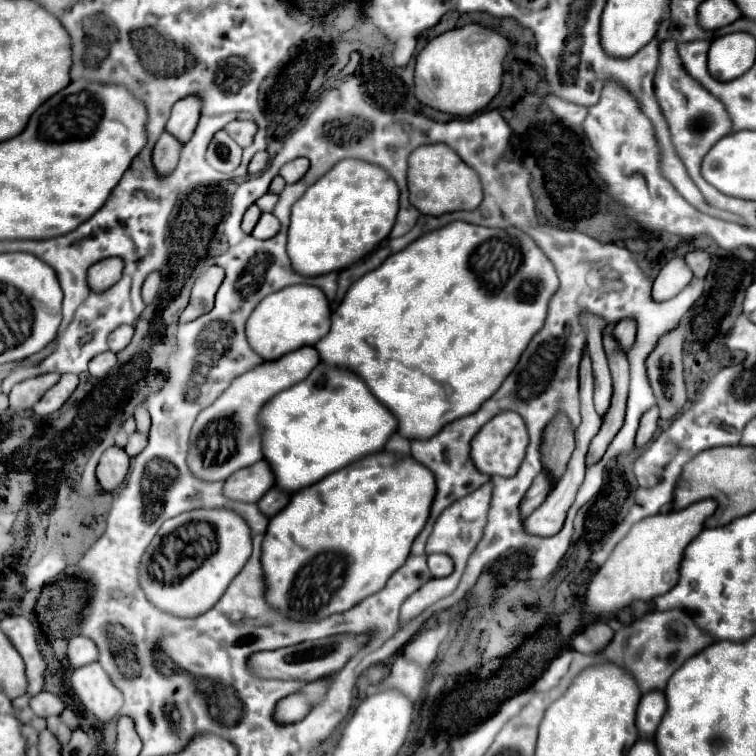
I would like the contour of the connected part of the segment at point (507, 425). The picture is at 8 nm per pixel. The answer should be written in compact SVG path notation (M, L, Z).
M503 411L495 415L489 423L485 423L481 431L471 439L471 461L477 467L477 471L483 475L511 477L517 473L525 457L527 443L529 443L529 435L527 435L523 419L513 411Z

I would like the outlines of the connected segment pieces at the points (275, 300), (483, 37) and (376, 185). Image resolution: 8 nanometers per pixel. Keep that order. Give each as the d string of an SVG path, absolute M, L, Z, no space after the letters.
M291 285L287 289L271 293L255 307L245 323L247 343L255 353L259 353L263 361L277 361L299 347L315 345L329 331L329 317L329 303L321 289L311 285Z
M465 25L447 31L429 41L417 55L415 63L415 97L437 111L469 117L481 111L499 91L503 75L503 59L509 51L509 41L493 29L481 25Z
M359 159L339 161L291 209L287 255L293 271L305 277L319 277L361 261L389 235L397 209L399 189L381 167Z

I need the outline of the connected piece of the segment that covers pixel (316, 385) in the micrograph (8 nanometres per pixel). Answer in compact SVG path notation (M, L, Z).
M319 363L301 383L295 383L287 391L281 391L273 399L269 399L259 411L257 423L263 429L261 431L263 459L269 461L269 467L275 475L275 487L287 493L295 493L307 485L313 485L325 475L343 469L343 465L349 465L355 459L381 451L387 439L397 429L397 419L393 417L393 413L387 411L387 407L383 407L373 397L373 393L357 375L351 375L351 371L327 367L325 363Z

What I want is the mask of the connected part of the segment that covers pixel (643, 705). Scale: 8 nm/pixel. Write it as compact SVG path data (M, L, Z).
M645 693L637 705L637 735L639 739L651 739L655 735L655 729L663 717L663 693Z

